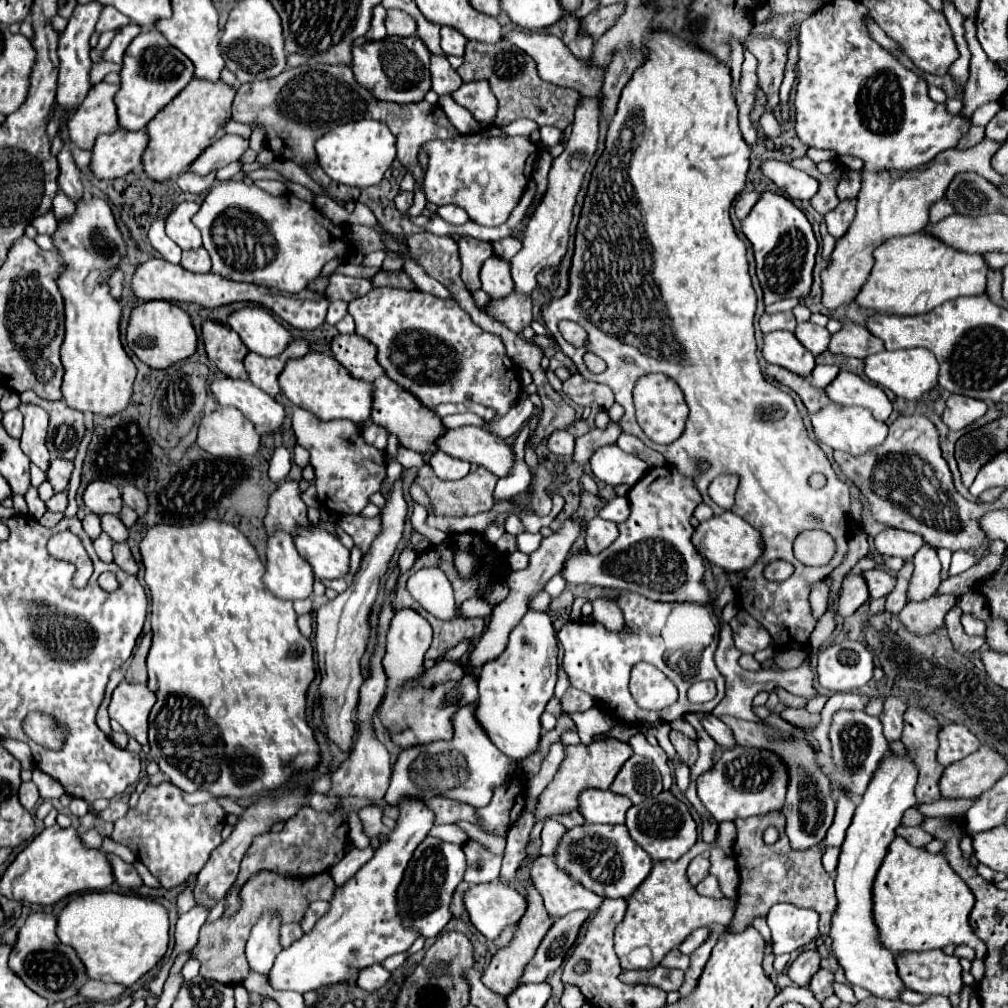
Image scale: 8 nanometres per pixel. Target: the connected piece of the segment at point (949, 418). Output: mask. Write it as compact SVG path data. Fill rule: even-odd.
M950 394L946 400L946 410L942 414L942 420L948 424L950 430L962 430L982 418L988 412L988 404L976 398Z

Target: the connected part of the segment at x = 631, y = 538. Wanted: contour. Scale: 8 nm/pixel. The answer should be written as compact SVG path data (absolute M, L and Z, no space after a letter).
M670 464L660 468L650 468L646 476L636 486L630 488L628 502L630 502L630 516L626 522L620 524L620 536L598 556L590 556L586 550L582 550L580 554L574 554L570 560L566 560L560 572L564 580L602 586L602 588L618 588L618 590L622 588L660 602L708 602L710 600L708 592L702 586L704 562L690 542L690 536L694 532L690 518L694 508L702 502L702 496L694 488L692 480L684 478L676 468L670 468Z

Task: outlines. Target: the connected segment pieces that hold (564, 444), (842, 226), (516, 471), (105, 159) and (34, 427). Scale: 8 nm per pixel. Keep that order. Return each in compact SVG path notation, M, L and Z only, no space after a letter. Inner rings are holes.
M556 430L548 438L548 448L556 456L572 456L574 454L574 438L566 430Z
M848 198L848 200L842 200L832 212L826 214L826 226L828 226L828 232L834 236L834 238L840 238L850 222L854 220L854 214L856 214L856 198Z
M524 426L519 432L514 444L515 463L509 475L505 478L500 478L494 489L494 498L496 504L509 501L518 494L524 492L531 482L531 473L524 460L525 444L529 437L530 428Z
M122 132L102 134L92 148L90 170L98 180L110 180L126 176L140 164L140 156L148 144L146 132Z
M20 404L18 410L24 414L24 434L20 438L20 448L24 454L42 470L48 468L48 448L46 448L46 430L48 416L36 404Z

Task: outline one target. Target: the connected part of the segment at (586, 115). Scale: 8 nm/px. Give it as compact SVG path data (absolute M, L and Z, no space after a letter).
M582 98L578 108L576 108L576 118L572 124L572 134L566 142L564 152L554 158L552 170L548 174L548 190L544 194L544 200L536 208L532 220L528 222L526 234L522 238L522 250L512 258L512 276L514 276L514 290L530 294L536 286L536 276L552 268L554 264L560 262L560 258L566 252L568 244L568 228L572 220L572 208L576 204L576 194L580 190L582 176L590 164L590 158L596 152L596 142L598 142L598 116L600 116L600 104L596 100L586 100Z

